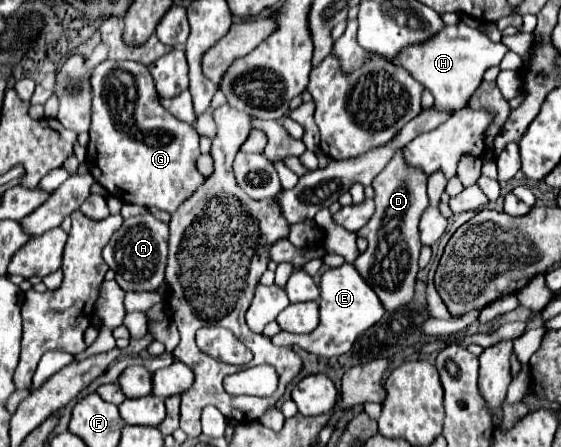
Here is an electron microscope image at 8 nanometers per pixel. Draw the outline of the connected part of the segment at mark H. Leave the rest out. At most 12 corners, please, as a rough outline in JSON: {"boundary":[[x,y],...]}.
{"boundary":[[464,21],[406,49],[394,65],[462,109],[508,53]]}

